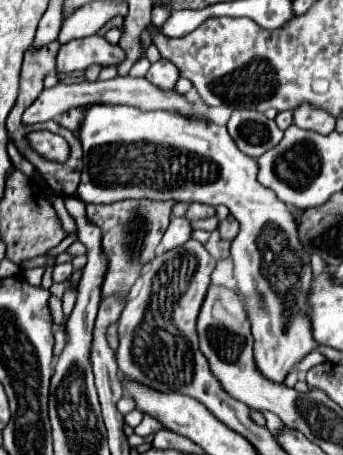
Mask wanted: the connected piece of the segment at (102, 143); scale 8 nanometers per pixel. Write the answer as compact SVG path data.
M93 105L85 109L77 137L83 147L83 173L77 195L85 203L115 203L123 199L147 197L229 207L231 215L241 225L237 239L231 243L237 289L245 297L245 311L255 337L255 363L267 379L281 383L295 363L319 347L311 335L307 301L313 283L311 263L307 251L303 251L303 245L299 243L295 215L275 197L271 189L257 181L259 163L237 149L235 141L227 133L227 127L219 127L211 121L191 121L169 111L139 111L127 105Z

